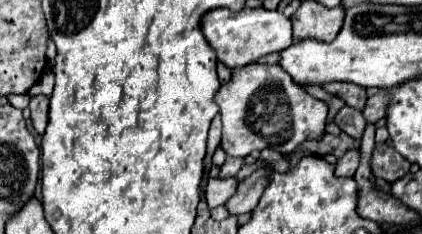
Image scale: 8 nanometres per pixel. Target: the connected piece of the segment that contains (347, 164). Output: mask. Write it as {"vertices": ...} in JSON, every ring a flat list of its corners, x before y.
{"vertices":[[348,150,336,164,336,176,354,176,358,168,358,150]]}

